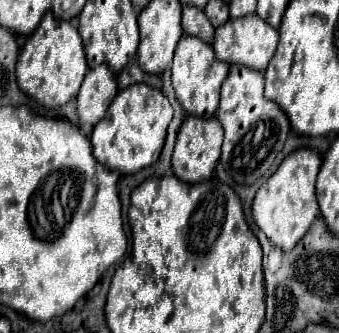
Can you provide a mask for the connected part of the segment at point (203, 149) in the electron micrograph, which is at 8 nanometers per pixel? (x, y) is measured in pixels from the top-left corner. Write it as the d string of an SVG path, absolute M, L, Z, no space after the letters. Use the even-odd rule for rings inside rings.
M197 116L185 118L185 122L179 128L175 150L173 150L175 176L187 184L209 180L221 156L221 142L223 142L223 128L217 118L197 118Z

